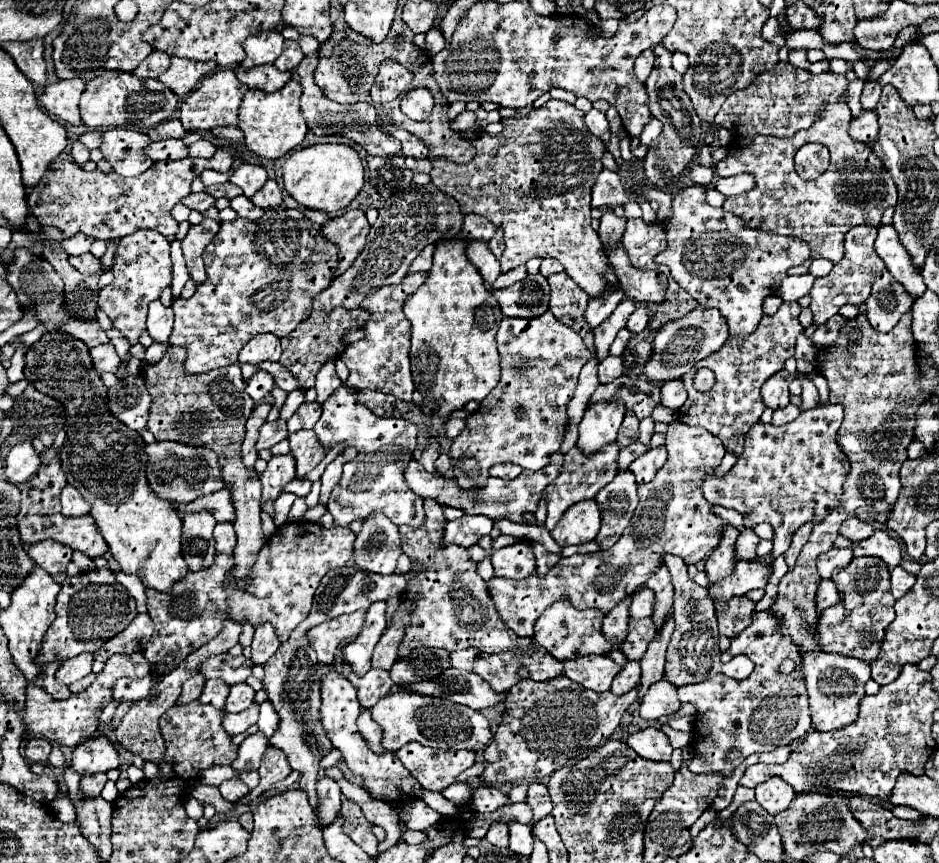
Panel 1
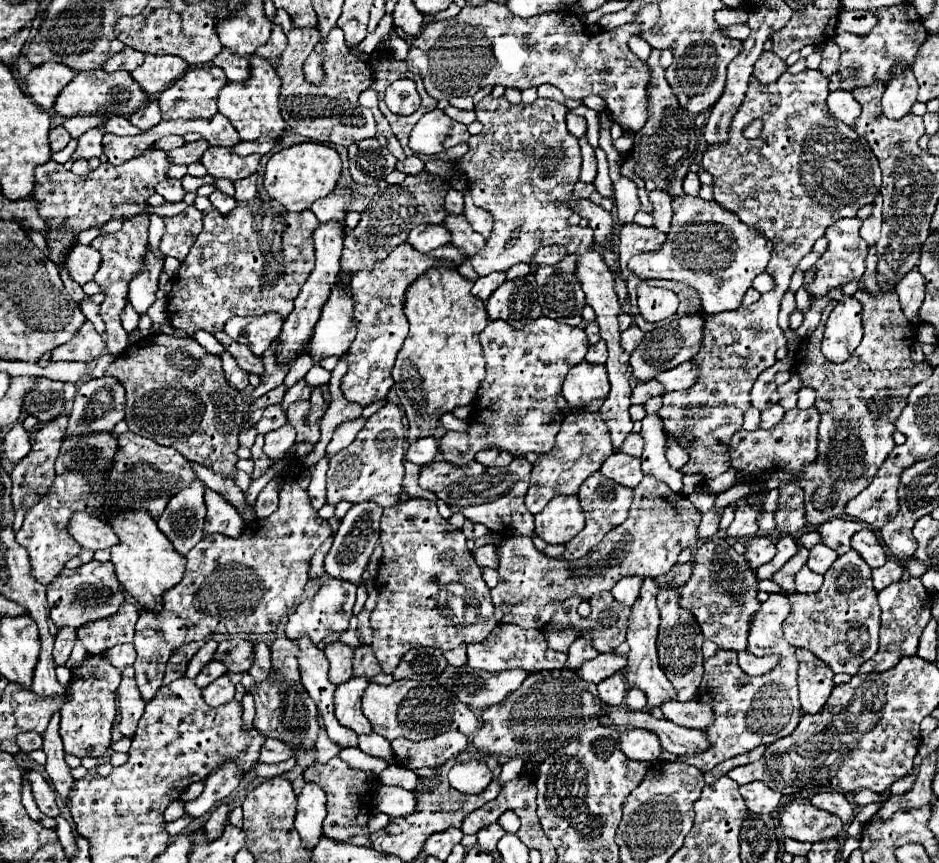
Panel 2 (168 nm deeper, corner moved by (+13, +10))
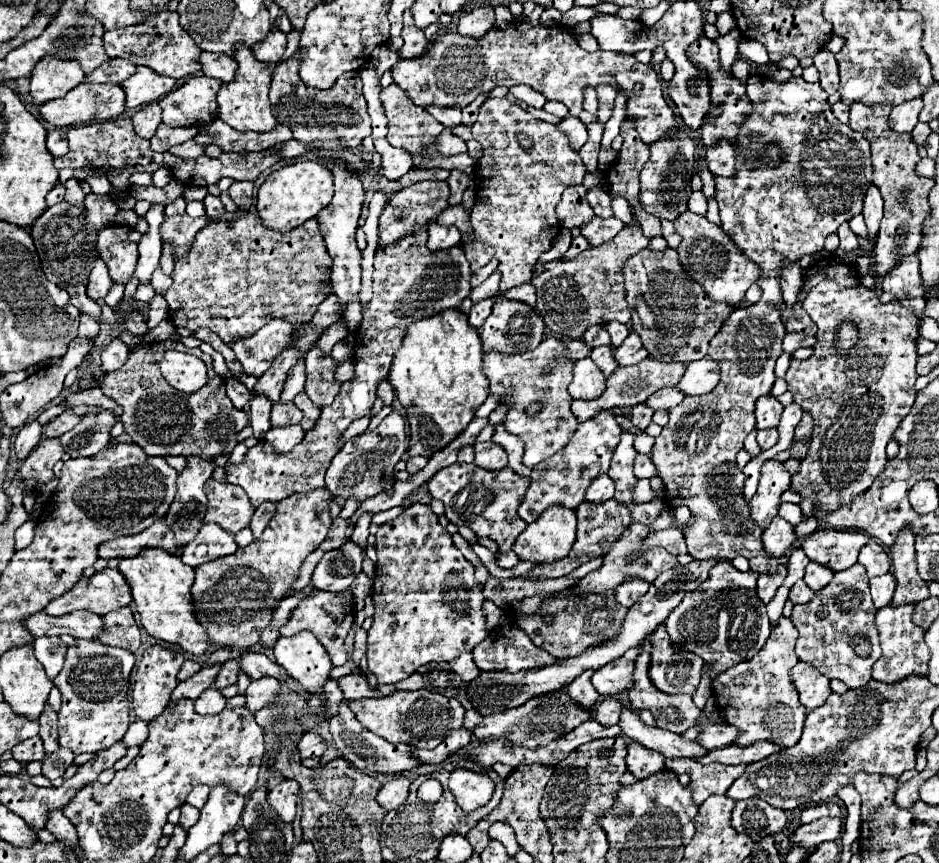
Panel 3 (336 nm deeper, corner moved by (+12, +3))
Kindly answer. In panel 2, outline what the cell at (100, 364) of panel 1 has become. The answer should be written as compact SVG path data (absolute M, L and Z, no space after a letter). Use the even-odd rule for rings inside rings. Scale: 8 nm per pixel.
M87 321L79 329L77 337L73 337L69 343L53 349L51 359L53 361L85 361L85 363L91 363L97 357L101 357L103 351L105 351L105 343L103 343L101 335Z

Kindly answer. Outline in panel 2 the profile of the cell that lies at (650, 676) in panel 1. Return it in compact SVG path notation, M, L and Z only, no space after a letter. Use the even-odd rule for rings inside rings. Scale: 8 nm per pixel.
M631 687L631 689L627 691L625 703L627 703L631 709L635 709L635 711L641 711L641 709L647 705L647 697L643 695L643 691L641 691L641 689L637 689L637 687Z

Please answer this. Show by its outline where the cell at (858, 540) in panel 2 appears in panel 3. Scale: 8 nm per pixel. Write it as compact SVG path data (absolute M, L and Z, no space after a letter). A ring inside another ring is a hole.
M870 542L860 550L858 562L866 568L868 576L884 576L886 572L890 572L890 558L888 552L884 550L884 546Z

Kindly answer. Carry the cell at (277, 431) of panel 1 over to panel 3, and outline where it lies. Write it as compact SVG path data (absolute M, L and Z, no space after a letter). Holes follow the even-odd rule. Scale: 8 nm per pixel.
M280 402L272 406L272 416L270 416L272 426L298 424L300 420L302 420L302 412L296 408L294 402Z

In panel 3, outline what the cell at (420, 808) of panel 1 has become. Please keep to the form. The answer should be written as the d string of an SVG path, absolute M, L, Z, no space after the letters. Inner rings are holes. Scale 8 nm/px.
M398 776L382 784L382 788L376 794L376 802L386 810L396 810L408 798L408 786L410 786L410 780L404 776Z

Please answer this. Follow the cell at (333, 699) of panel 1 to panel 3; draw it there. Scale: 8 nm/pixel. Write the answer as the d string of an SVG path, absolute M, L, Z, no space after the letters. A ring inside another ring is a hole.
M304 630L292 638L278 638L274 656L276 662L310 694L320 694L324 698L322 686L328 680L332 662L312 632Z

